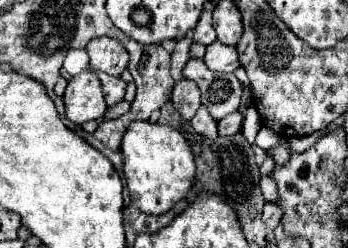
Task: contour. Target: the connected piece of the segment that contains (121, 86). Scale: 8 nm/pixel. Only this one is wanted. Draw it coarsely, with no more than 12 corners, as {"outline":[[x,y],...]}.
{"outline":[[96,72],[106,104],[118,104],[126,90],[124,80]]}

